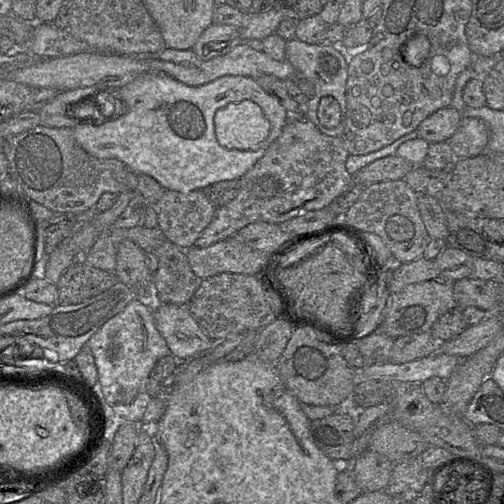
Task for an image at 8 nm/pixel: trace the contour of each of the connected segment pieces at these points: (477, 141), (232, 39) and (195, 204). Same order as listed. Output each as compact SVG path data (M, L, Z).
M472 117L462 118L455 133L446 141L451 147L454 157L467 158L484 152L489 140L486 124Z
M211 24L200 35L192 51L199 58L209 60L228 53L241 42L240 29L238 27Z
M165 190L161 199L152 206L157 212L158 228L161 229L167 240L181 249L188 249L194 245L202 231L211 222L217 209L217 206L203 190L194 190L187 193Z

